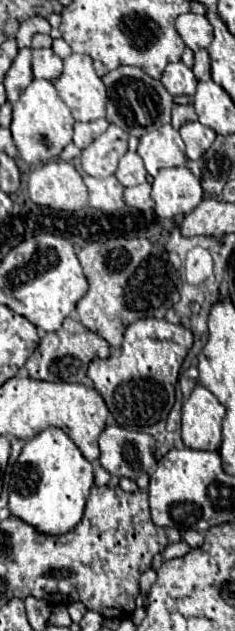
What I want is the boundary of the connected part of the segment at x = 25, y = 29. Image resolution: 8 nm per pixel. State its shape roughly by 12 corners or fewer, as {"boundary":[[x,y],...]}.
{"boundary":[[30,17],[16,35],[18,47],[30,47],[32,35],[50,33],[44,17]]}

